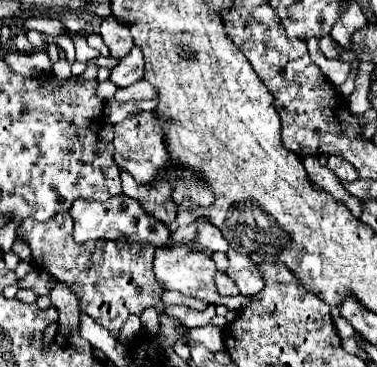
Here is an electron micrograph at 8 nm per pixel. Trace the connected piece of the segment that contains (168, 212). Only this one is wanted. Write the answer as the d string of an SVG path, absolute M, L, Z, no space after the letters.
M123 170L121 180L123 180L123 194L135 198L151 216L155 216L166 226L174 222L175 205L170 202L172 188L165 178L159 178L149 186L141 186Z

